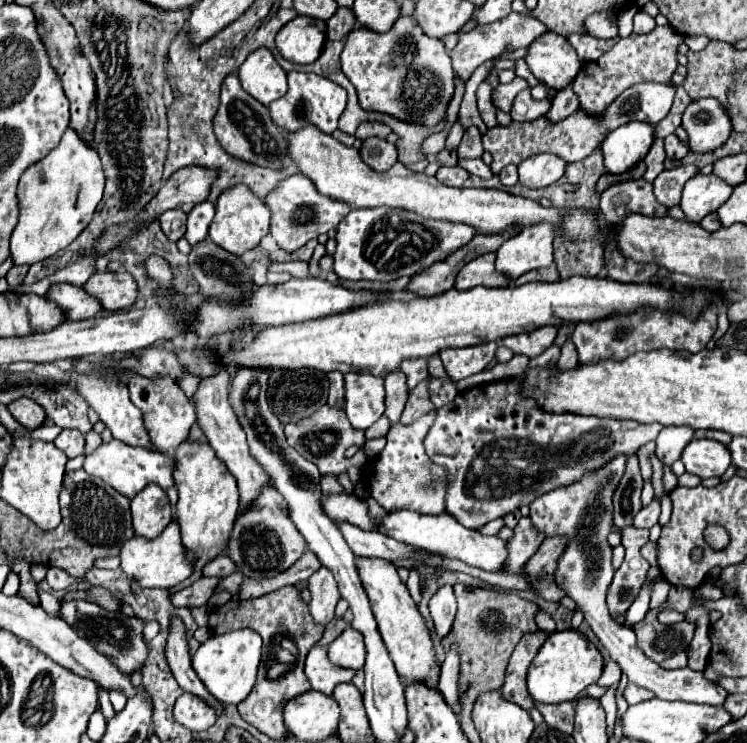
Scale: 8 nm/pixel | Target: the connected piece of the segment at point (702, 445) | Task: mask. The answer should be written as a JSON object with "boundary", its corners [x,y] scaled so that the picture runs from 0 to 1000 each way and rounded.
{"boundary":[[[925,592],[912,611],[912,622],[917,624],[917,635],[936,643],[954,643],[968,641],[979,624],[979,611],[965,595]]]}

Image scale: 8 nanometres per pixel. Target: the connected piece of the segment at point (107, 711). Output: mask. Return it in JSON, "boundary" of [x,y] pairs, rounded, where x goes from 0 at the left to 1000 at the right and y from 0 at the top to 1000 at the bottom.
{"boundary":[[[138,930],[131,938],[131,945],[135,952],[138,964],[143,970],[146,970],[155,961],[154,956],[151,956],[145,933],[145,930]]]}

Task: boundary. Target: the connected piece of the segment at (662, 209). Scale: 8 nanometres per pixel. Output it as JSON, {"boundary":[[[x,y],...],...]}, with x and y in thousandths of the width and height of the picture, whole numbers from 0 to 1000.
{"boundary":[[[842,242],[813,253],[805,261],[805,285],[815,307],[829,307],[839,288],[893,291],[893,277],[882,275],[874,261],[874,248],[866,242]]]}

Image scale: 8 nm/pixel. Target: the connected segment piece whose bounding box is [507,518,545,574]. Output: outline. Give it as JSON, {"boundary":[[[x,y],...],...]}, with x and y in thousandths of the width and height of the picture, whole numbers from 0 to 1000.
{"boundary":[[[697,697],[687,716],[689,721],[679,729],[679,740],[681,740],[679,770],[681,773],[695,770],[705,759],[705,754],[719,743],[724,729],[730,727],[730,721],[722,719],[722,713],[711,705],[708,697]]]}

